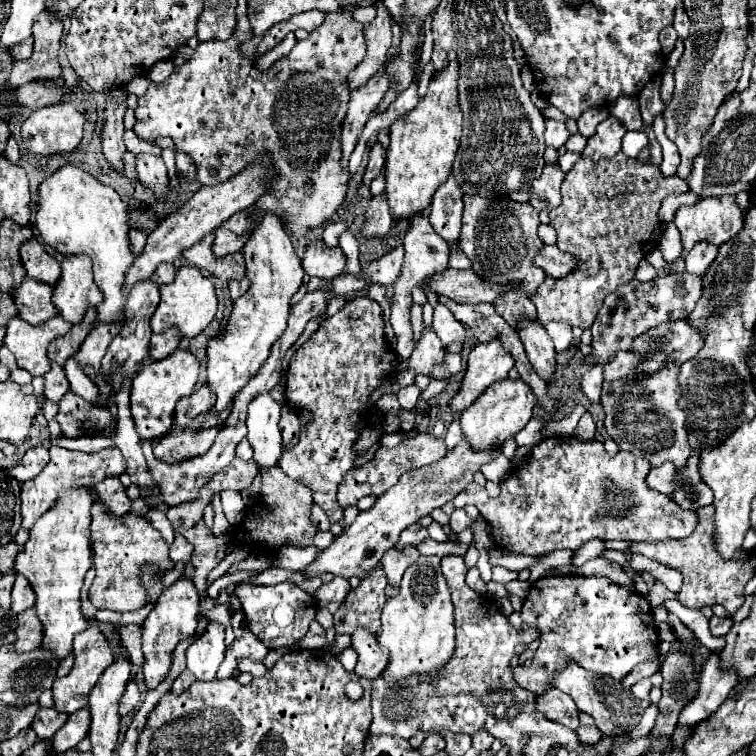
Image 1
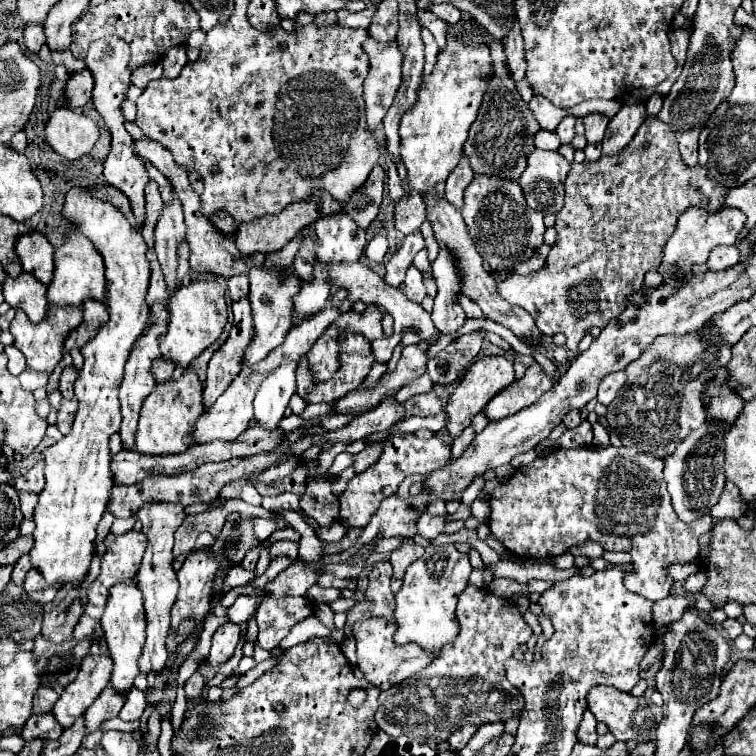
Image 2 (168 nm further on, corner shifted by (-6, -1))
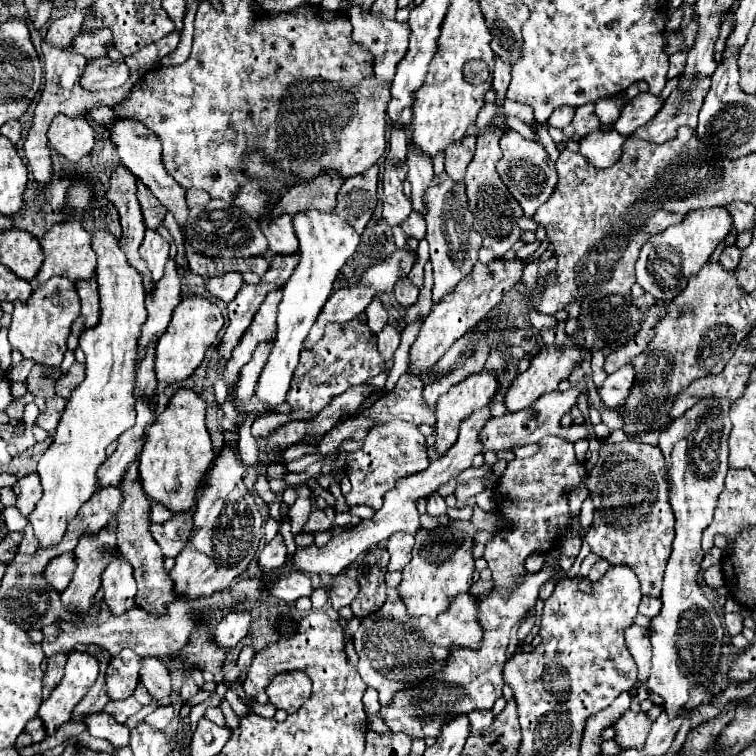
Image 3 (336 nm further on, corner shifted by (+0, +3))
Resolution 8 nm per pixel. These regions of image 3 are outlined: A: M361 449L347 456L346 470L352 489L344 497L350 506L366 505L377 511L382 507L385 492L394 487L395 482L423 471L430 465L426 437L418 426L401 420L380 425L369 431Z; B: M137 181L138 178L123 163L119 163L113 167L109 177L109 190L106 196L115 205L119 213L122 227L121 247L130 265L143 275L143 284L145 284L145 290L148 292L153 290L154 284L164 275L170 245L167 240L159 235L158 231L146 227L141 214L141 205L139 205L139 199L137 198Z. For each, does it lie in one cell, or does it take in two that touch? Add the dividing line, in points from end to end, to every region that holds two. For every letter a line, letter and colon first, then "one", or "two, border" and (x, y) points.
A: one
B: two, border (147, 228), (138, 251), (153, 284)

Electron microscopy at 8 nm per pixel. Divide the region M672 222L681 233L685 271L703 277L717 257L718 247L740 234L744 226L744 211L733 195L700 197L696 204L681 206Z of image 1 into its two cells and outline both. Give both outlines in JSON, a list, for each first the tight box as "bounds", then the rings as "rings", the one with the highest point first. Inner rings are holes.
[{"bounds":[672,195,744,254],"rings":[[[733,195],[700,197],[696,204],[681,206],[672,222],[681,233],[682,249],[686,254],[697,242],[707,241],[719,247],[729,239],[737,237],[744,226],[744,211]]]},{"bounds":[684,241,718,277],"rings":[[[707,241],[697,242],[697,245],[694,245],[693,249],[684,255],[685,271],[703,277],[717,257],[717,253],[718,246],[714,246]]]}]

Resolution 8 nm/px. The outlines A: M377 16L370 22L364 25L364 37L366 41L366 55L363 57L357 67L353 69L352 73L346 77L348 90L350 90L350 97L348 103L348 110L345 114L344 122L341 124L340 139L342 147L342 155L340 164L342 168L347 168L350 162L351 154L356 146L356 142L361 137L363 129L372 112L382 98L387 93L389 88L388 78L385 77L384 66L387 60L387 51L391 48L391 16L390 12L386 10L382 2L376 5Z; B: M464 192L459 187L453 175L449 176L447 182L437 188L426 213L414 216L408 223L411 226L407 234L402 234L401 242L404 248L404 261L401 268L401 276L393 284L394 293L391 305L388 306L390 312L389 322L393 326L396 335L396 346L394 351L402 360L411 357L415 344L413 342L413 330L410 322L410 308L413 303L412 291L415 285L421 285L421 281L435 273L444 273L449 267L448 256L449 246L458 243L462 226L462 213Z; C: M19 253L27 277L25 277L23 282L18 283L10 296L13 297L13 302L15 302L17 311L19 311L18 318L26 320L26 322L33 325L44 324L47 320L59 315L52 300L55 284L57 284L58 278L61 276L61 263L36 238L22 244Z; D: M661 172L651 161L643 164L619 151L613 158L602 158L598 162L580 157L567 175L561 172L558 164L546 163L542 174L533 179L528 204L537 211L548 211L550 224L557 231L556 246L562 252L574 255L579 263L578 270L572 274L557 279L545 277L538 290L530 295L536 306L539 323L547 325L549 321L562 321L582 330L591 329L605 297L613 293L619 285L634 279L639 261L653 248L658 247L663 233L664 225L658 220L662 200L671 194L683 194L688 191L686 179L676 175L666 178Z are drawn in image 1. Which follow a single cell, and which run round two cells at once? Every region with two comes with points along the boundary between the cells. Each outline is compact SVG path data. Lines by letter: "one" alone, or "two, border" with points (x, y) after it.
A: two, border (383, 68), (381, 67), (364, 85), (350, 93)
B: two, border (426, 212), (429, 225), (450, 244)
C: two, border (27, 277), (33, 277), (53, 287)
D: two, border (566, 175), (560, 184), (560, 202), (548, 211)

